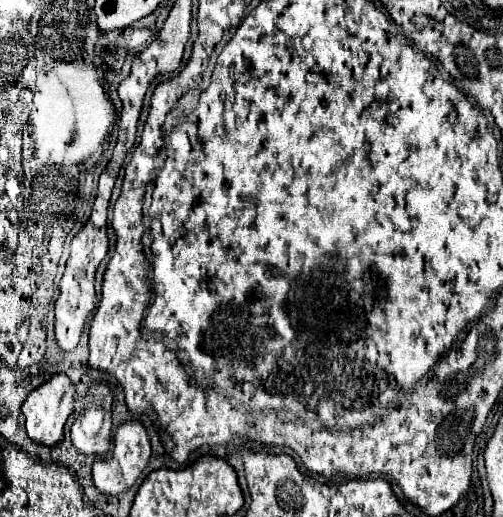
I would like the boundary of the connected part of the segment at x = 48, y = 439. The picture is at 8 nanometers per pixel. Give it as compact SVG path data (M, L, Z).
M53 375L47 383L37 387L25 399L21 411L25 415L25 429L31 441L41 445L57 445L63 441L63 427L75 407L75 387L67 375Z

